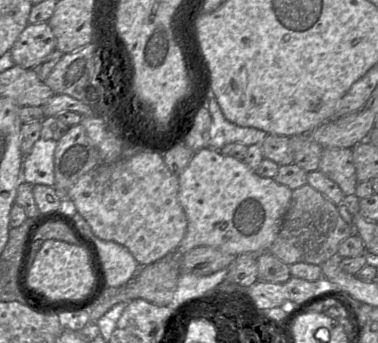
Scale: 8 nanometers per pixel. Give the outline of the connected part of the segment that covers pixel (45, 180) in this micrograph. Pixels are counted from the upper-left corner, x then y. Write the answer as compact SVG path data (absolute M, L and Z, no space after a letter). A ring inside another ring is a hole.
M39 138L30 153L24 157L22 171L24 181L30 185L54 186L54 151L55 140Z

